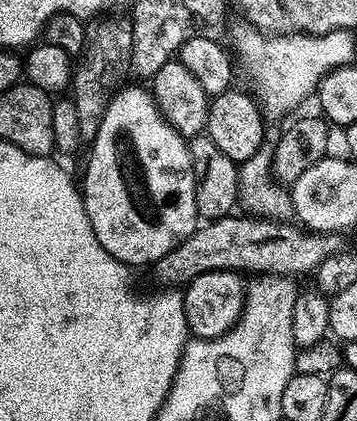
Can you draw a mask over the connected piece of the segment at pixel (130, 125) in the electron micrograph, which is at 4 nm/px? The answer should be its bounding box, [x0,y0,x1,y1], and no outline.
[81,85,201,268]

